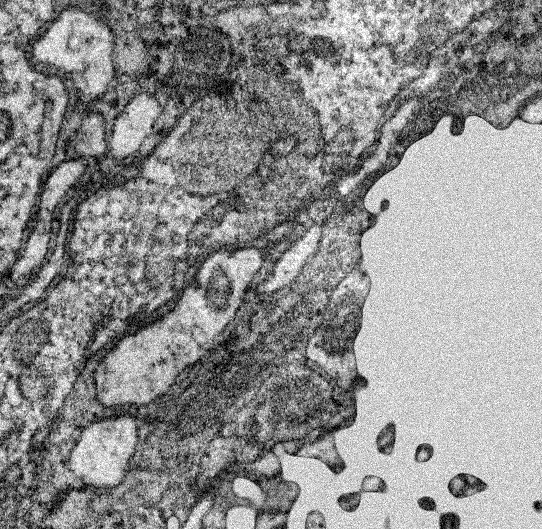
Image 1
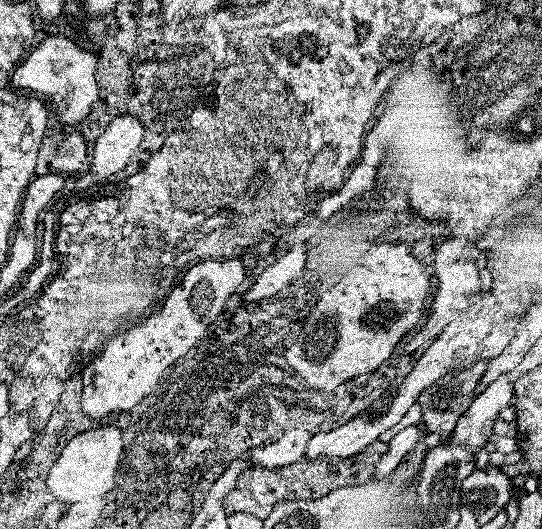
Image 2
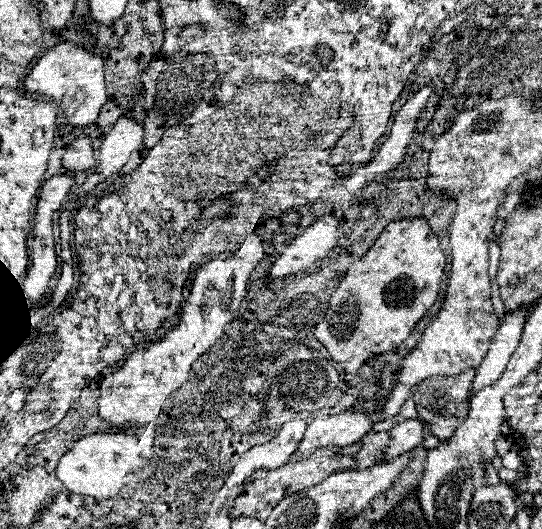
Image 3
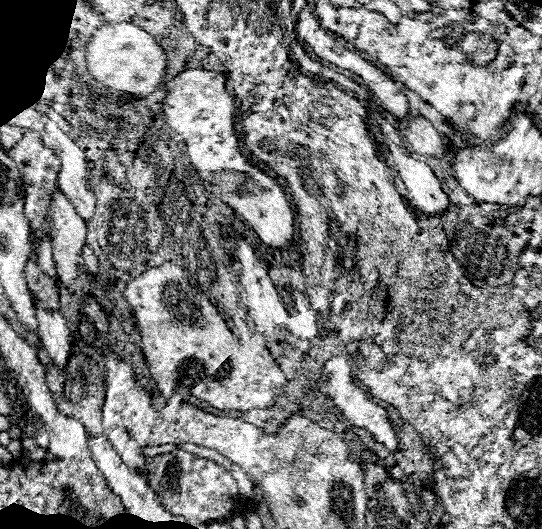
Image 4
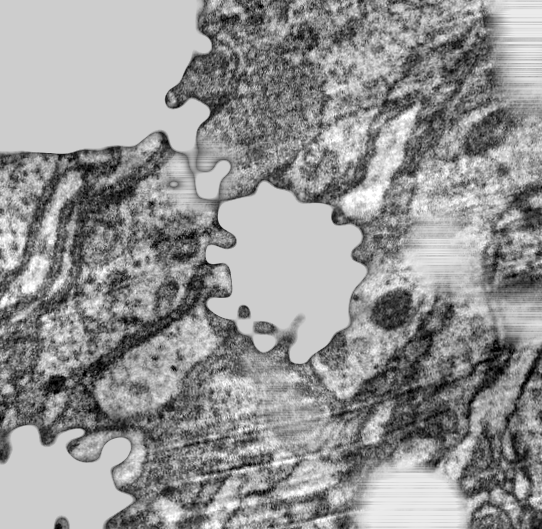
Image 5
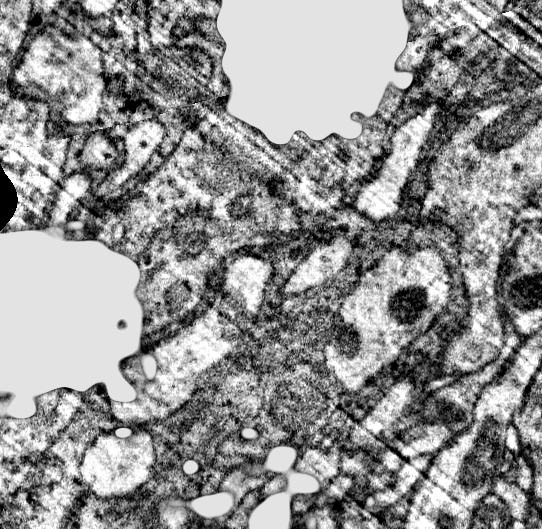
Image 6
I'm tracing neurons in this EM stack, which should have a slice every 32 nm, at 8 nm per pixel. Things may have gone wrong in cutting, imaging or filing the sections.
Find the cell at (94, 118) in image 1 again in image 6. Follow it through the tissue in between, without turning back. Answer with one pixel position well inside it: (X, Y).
(99, 155)

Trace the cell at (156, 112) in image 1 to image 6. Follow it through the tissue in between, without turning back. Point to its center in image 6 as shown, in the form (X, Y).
(142, 142)

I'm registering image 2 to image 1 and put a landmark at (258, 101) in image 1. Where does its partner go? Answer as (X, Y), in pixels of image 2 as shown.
(246, 112)

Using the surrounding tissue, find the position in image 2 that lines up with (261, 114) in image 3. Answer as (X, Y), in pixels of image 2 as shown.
(254, 113)

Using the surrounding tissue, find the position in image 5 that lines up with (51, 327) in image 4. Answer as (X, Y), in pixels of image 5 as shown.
(404, 461)

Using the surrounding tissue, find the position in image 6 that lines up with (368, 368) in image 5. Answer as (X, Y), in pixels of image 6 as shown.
(381, 358)

